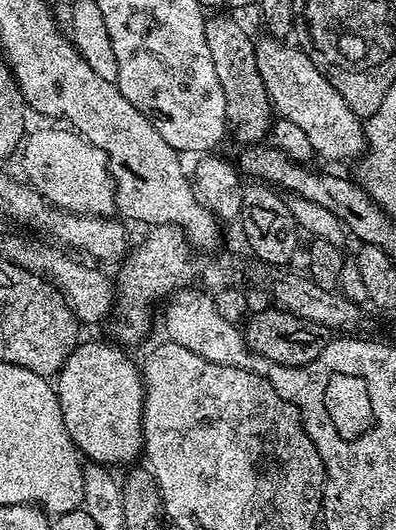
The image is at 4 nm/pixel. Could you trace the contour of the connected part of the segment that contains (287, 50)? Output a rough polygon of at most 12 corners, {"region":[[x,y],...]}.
{"region":[[268,35],[259,75],[284,120],[318,158],[367,149],[362,118],[312,56]]}

